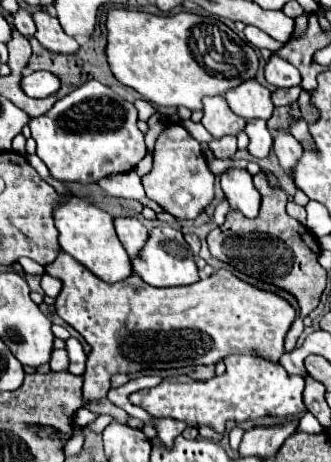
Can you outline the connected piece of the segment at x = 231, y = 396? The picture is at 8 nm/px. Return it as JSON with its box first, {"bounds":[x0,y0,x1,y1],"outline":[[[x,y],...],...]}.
{"bounds":[129,355,307,433],"outline":[[[231,355],[225,359],[225,365],[227,365],[227,371],[221,377],[213,377],[209,381],[195,381],[187,375],[167,377],[167,379],[163,379],[161,385],[153,387],[153,389],[141,389],[141,391],[131,393],[129,401],[133,405],[139,405],[153,417],[171,417],[171,419],[187,423],[189,427],[209,425],[217,433],[225,433],[225,421],[245,423],[249,419],[267,417],[267,415],[289,417],[289,415],[301,415],[307,411],[303,405],[303,399],[301,399],[301,393],[305,387],[305,381],[301,375],[287,375],[279,363],[263,361],[261,357],[251,357],[251,355]]]}

